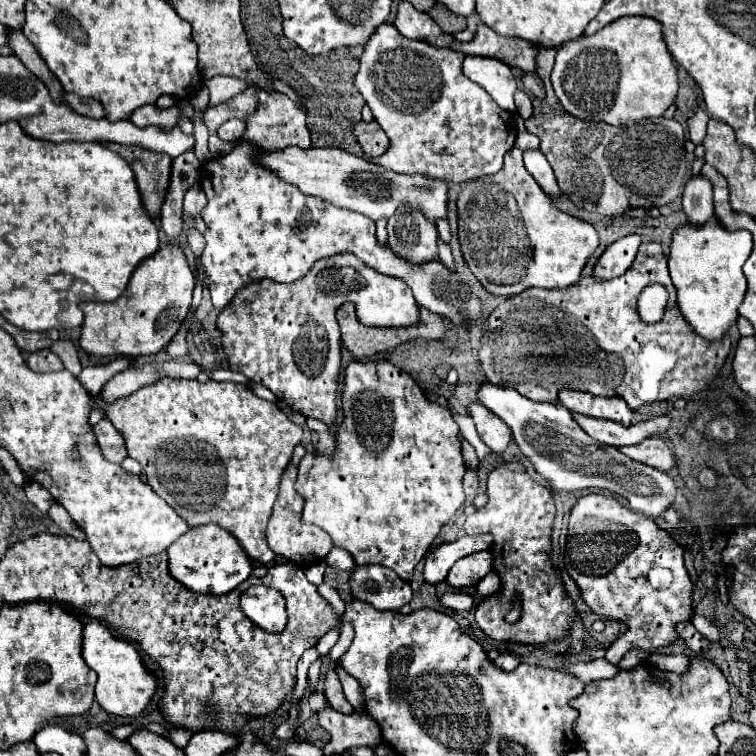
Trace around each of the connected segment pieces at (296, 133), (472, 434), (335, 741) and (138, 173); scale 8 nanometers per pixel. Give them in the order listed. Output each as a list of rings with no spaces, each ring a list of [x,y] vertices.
[[[255,87],[255,91],[259,95],[259,101],[257,101],[255,113],[245,119],[247,129],[245,129],[243,141],[257,143],[261,149],[265,147],[265,151],[275,151],[275,149],[291,147],[291,145],[297,145],[297,147],[303,147],[303,149],[311,147],[311,135],[309,135],[309,129],[307,129],[307,123],[305,123],[303,109],[279,91],[267,93],[261,87]]]
[[[447,403],[447,409],[453,413],[455,423],[461,427],[461,435],[463,435],[463,439],[467,439],[467,441],[475,447],[479,461],[483,461],[491,451],[485,447],[485,443],[483,443],[483,441],[481,441],[481,437],[477,435],[475,425],[473,425],[473,419],[471,419],[471,417],[465,417],[465,415],[459,415],[459,413],[455,413],[455,411],[453,411],[453,407],[451,407],[449,403]]]
[[[329,703],[317,713],[319,725],[331,733],[331,741],[323,747],[325,755],[337,755],[345,749],[367,745],[377,747],[381,743],[381,731],[377,721],[367,711],[355,711],[343,715]]]
[[[105,143],[111,151],[119,153],[123,159],[129,161],[143,205],[149,215],[157,221],[159,209],[165,199],[165,189],[171,177],[171,159],[165,153],[153,153],[139,147],[121,147],[115,143]]]

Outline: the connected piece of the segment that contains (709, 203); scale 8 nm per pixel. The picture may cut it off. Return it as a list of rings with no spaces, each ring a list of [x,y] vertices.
[[[703,175],[691,177],[683,191],[683,209],[691,223],[705,223],[713,217],[713,185]]]

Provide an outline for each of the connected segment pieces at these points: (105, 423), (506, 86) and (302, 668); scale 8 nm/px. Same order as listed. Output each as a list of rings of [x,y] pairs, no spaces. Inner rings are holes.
[[[103,419],[99,421],[95,427],[93,427],[93,433],[99,441],[99,447],[105,455],[107,461],[113,461],[113,463],[121,463],[127,455],[127,449],[125,449],[125,439],[121,437],[121,433],[113,427],[113,423],[109,423],[109,419]]]
[[[469,55],[463,61],[463,75],[481,85],[505,111],[515,113],[513,93],[517,91],[517,83],[511,67],[507,67],[503,61]]]
[[[313,647],[305,651],[299,660],[297,664],[297,682],[293,690],[293,703],[298,702],[303,697],[307,685],[308,669],[319,657],[316,648]]]

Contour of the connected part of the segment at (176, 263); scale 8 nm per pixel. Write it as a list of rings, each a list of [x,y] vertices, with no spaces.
[[[169,243],[161,249],[157,249],[151,257],[143,259],[139,263],[139,267],[133,271],[129,285],[125,289],[125,293],[111,303],[99,303],[99,301],[85,301],[81,303],[81,311],[85,313],[85,321],[83,321],[83,331],[81,331],[81,339],[79,345],[85,353],[89,355],[97,355],[97,357],[139,357],[139,355],[155,355],[161,349],[167,347],[167,343],[175,337],[175,333],[179,331],[179,327],[183,325],[187,311],[191,307],[191,297],[193,297],[193,271],[187,263],[187,257],[183,253],[181,247]]]

